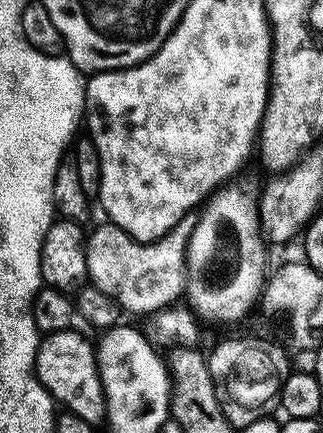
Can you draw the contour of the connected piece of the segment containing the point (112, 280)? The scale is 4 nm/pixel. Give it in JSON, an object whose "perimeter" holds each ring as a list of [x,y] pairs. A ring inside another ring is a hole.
{"perimeter":[[[191,214],[180,218],[180,222],[168,233],[152,244],[134,240],[115,224],[102,222],[86,241],[89,283],[104,290],[127,313],[146,312],[153,314],[161,308],[169,308],[183,299],[188,288],[187,245],[190,243],[198,216]]]}

